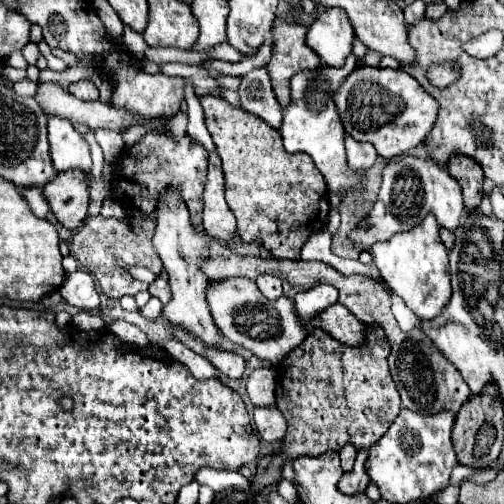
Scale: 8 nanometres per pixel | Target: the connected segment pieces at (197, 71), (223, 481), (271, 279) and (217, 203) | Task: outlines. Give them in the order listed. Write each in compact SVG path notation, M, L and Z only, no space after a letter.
M160 63L160 71L166 75L178 75L178 77L188 77L194 83L196 95L220 95L218 83L216 83L216 73L210 73L198 65L184 65L184 63Z
M202 467L196 473L196 481L200 485L208 485L214 491L224 491L224 489L248 489L250 481L242 477L238 471L218 471L210 467Z
M260 275L256 279L258 289L262 291L262 295L266 295L268 299L278 299L282 295L282 281L274 275Z
M210 153L210 163L208 163L202 227L208 235L218 237L222 241L230 241L236 233L236 217L224 199L224 177L220 167L220 157L216 153Z

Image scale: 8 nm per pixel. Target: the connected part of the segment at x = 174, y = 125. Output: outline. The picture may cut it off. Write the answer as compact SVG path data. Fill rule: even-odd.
M180 111L178 115L170 117L170 125L166 129L178 139L178 137L182 137L186 133L186 123L188 123L188 117L186 117L186 113Z

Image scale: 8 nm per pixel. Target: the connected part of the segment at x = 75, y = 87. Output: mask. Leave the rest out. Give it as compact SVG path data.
M92 81L72 83L72 85L68 87L68 91L72 91L74 95L78 95L78 99L90 99L90 101L99 100L99 91Z

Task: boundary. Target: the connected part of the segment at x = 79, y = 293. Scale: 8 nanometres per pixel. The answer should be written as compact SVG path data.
M78 271L74 275L68 275L58 291L62 299L74 307L80 307L86 311L100 309L100 295L94 287L94 277L88 271Z

